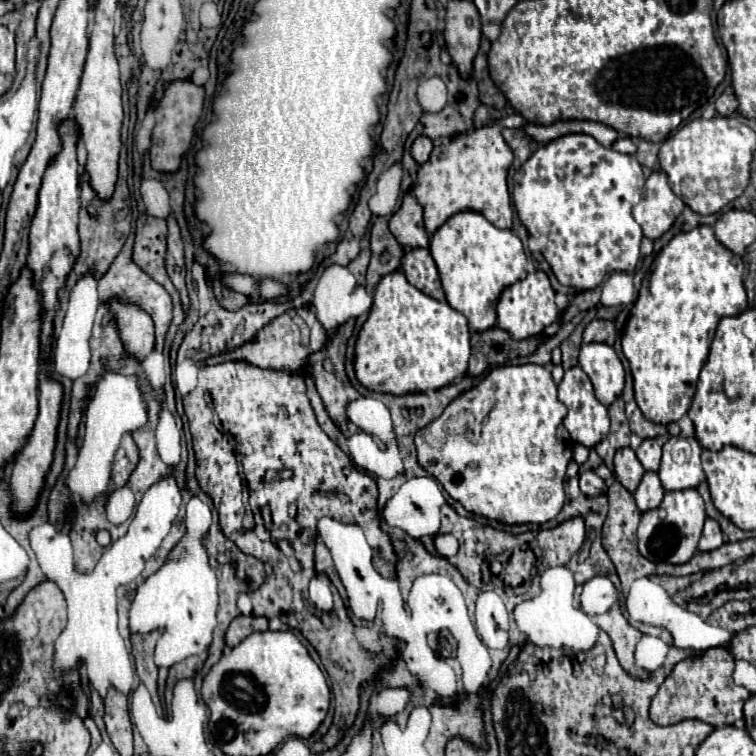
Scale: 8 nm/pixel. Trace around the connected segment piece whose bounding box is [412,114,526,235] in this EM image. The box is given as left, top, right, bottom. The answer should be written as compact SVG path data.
M513 114L493 125L472 129L470 133L458 133L450 143L434 147L430 159L418 169L418 181L412 187L414 197L424 209L424 225L430 235L458 211L478 211L500 229L512 227L506 177L514 157L500 130L522 128L525 124L526 120L520 114Z

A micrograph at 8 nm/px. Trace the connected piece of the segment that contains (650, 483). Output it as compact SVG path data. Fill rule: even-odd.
M644 473L638 489L634 491L634 499L640 511L650 511L650 509L658 509L662 499L664 499L664 489L660 485L658 473Z

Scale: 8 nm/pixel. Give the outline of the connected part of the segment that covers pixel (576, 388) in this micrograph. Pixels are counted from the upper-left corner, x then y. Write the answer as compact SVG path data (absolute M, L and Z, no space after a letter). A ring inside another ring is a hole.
M572 367L572 369L568 369L564 373L562 383L558 385L558 399L568 409L568 413L564 417L564 427L568 429L568 433L570 433L574 443L580 443L580 445L590 449L590 447L594 447L596 443L600 443L608 435L608 429L610 429L608 409L594 397L590 377L580 367Z

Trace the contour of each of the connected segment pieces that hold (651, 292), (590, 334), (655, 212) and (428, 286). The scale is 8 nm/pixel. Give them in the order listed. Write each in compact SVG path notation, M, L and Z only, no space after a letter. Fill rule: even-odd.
M708 225L678 233L658 253L648 291L640 291L622 335L622 351L634 379L634 399L648 421L672 423L688 413L718 321L748 307L742 273L742 259L720 245Z
M594 319L584 329L584 343L598 341L598 343L614 345L614 339L616 339L616 329L614 329L614 323L612 321Z
M658 171L646 179L642 201L634 207L634 219L642 227L646 239L658 239L672 227L682 209L684 203L672 193L666 173Z
M408 249L404 255L402 273L422 293L426 293L438 301L446 301L442 283L440 283L438 271L436 271L436 263L428 249Z

